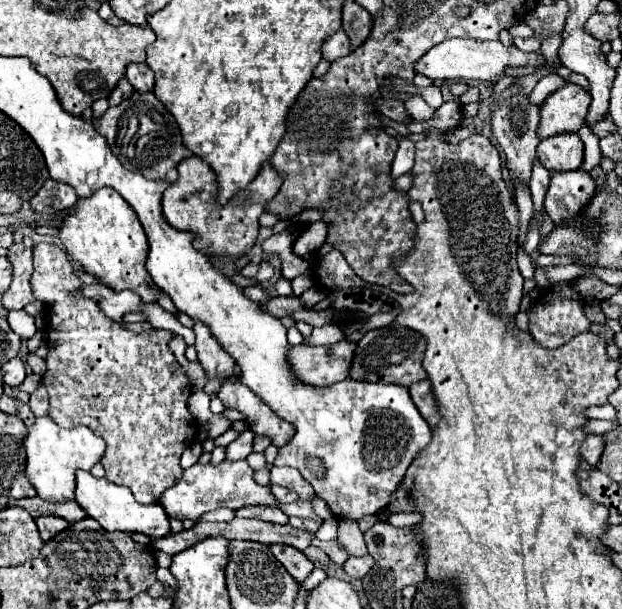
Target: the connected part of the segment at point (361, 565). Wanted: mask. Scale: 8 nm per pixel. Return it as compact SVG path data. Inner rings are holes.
M351 556L351 558L343 564L343 570L345 570L349 576L353 576L353 578L363 578L363 576L371 570L373 564L375 564L375 562L373 562L371 556L361 556L361 558Z

